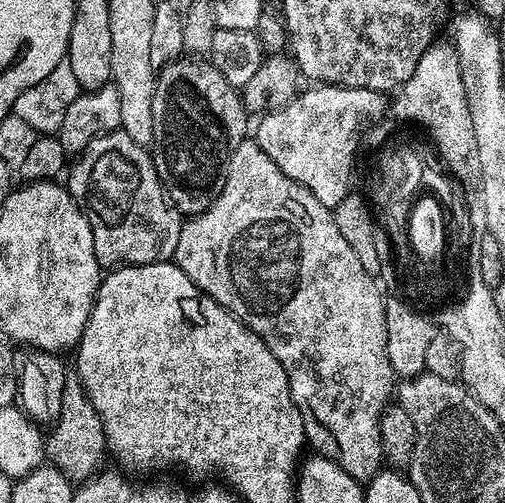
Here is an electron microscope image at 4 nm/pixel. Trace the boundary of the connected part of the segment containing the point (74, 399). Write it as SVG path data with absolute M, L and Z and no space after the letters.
M70 376L66 380L66 388L62 396L62 412L58 420L51 423L50 432L46 434L46 454L54 465L72 479L73 483L87 482L93 474L105 465L106 443L104 429L98 412L94 412L94 404L86 396L79 378Z

